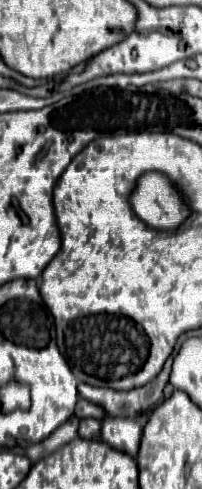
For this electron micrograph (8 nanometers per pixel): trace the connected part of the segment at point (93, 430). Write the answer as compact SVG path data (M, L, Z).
M82 418L78 434L84 440L100 440L100 420L96 420L96 418Z

